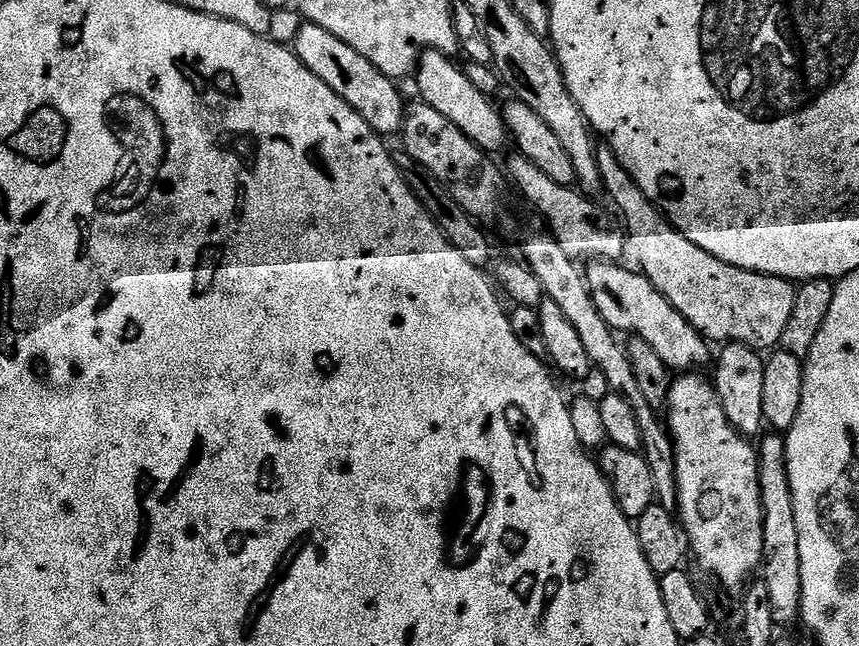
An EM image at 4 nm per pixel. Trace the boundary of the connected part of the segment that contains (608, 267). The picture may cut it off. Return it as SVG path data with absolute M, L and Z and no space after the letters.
M592 262L587 268L588 273L583 273L582 279L588 285L596 312L602 314L609 328L620 334L633 332L639 343L649 348L673 373L688 374L707 362L709 341L670 306L668 299L643 274L636 270L615 272L612 269L615 267L608 262Z

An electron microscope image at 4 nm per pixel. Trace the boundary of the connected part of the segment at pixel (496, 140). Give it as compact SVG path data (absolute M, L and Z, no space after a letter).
M443 52L423 53L414 73L421 91L420 100L442 114L442 118L449 120L455 128L462 130L462 134L473 140L481 153L498 151L504 140L506 144L509 139L501 113L492 109L493 101L482 95L470 82L470 78L466 78L464 71L455 68L452 63Z

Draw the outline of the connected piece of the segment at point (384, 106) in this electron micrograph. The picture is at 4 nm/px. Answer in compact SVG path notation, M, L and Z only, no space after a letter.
M301 23L296 32L294 51L300 61L322 82L343 98L354 111L368 123L372 131L381 138L389 138L401 131L406 115L406 104L397 92L397 81L382 74L370 61L362 58L350 46L317 24Z

